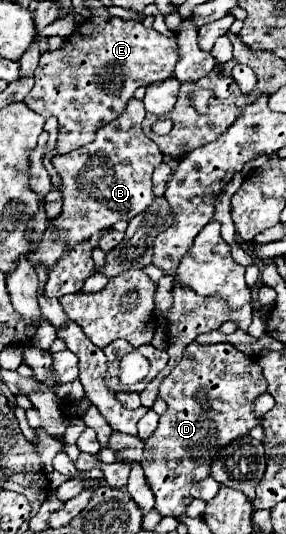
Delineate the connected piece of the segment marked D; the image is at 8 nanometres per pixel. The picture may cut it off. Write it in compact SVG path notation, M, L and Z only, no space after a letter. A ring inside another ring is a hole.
M188 344L178 366L160 384L160 398L168 408L160 416L156 432L144 442L142 468L156 496L156 510L162 516L186 512L186 506L192 502L192 484L210 472L210 450L218 450L246 436L250 428L260 424L254 416L252 402L266 392L266 386L258 362L232 344Z

